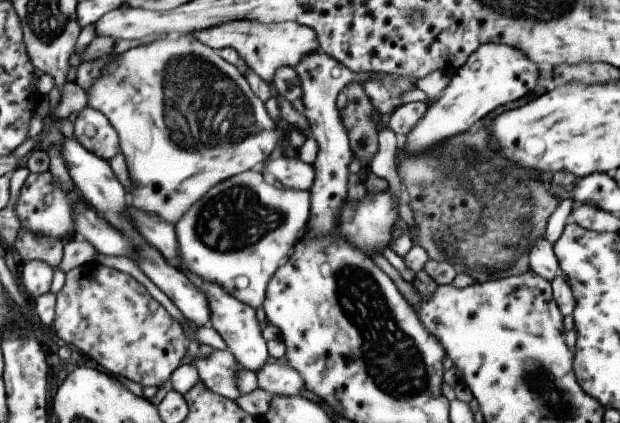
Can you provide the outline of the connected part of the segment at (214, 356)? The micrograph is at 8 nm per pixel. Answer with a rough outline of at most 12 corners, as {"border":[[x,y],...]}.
{"border":[[227,349],[191,362],[212,393],[238,399],[236,363]]}

